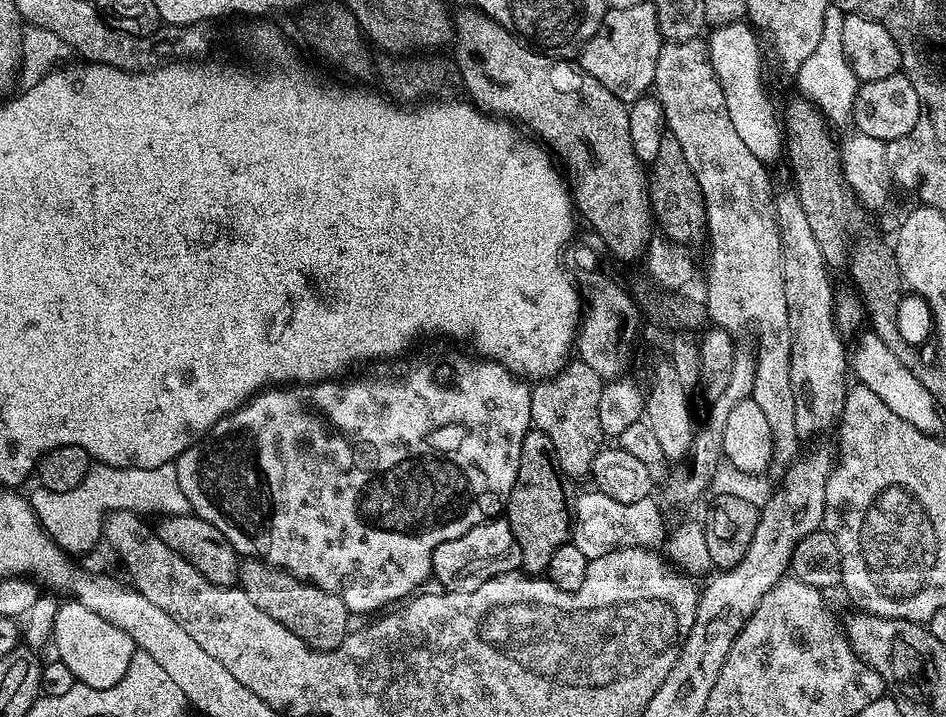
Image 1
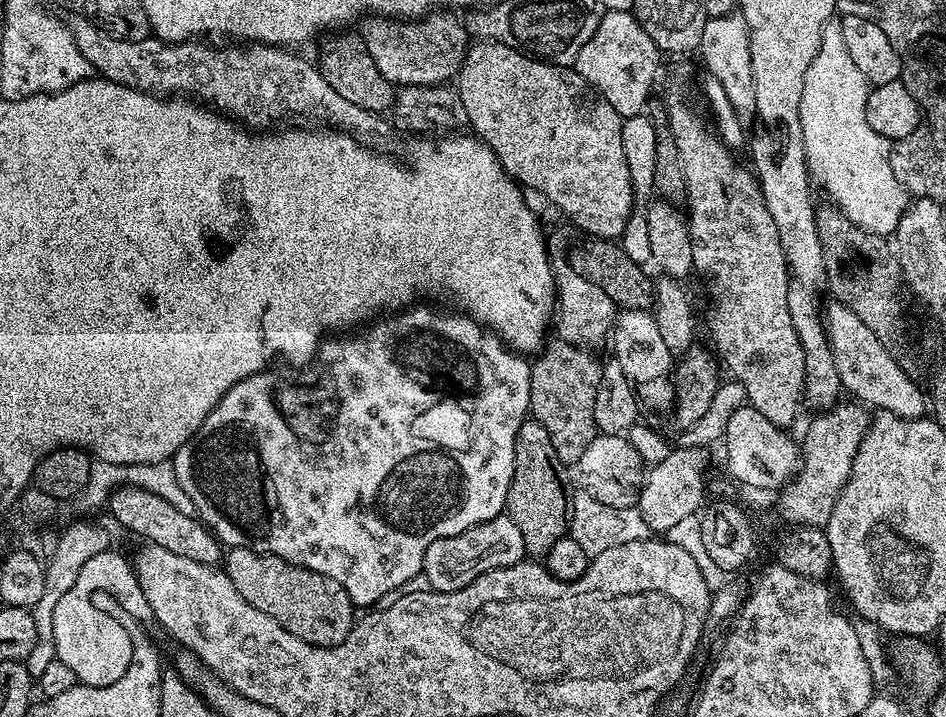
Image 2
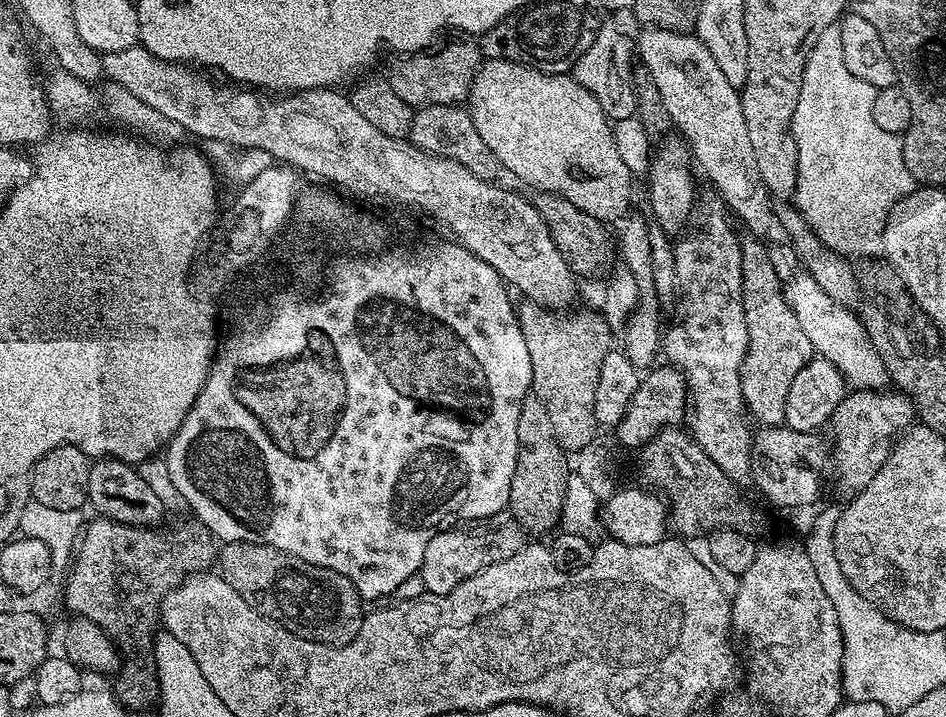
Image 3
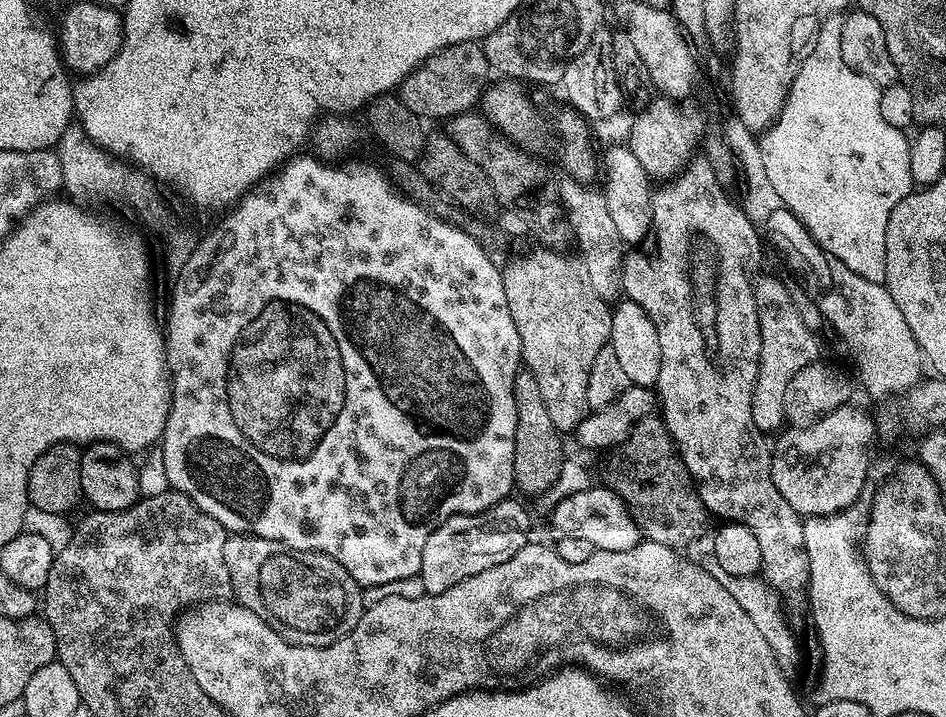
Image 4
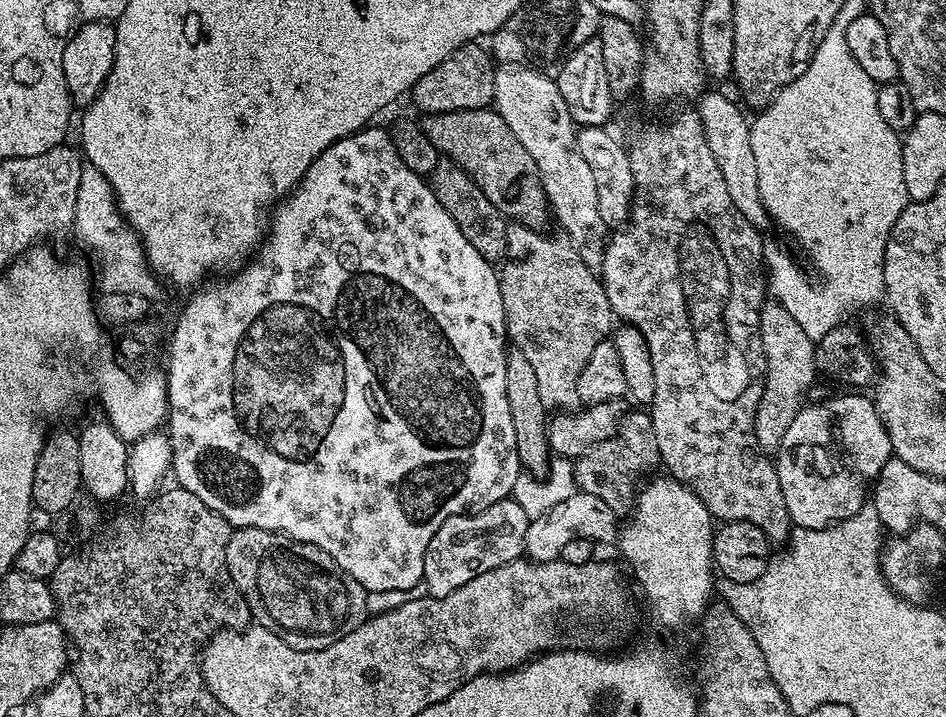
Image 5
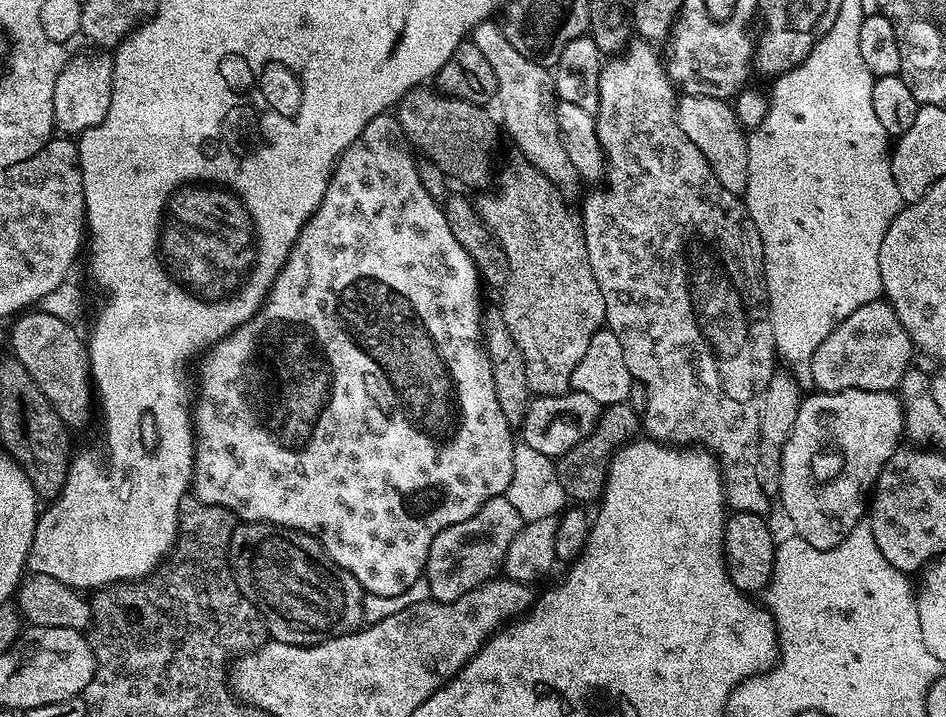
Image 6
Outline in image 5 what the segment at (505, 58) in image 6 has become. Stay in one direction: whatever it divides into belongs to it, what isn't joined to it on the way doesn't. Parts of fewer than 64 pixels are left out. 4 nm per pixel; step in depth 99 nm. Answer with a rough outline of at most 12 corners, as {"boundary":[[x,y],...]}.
{"boundary":[[495,65],[494,111],[534,158],[559,231],[594,270],[609,225],[549,73]]}

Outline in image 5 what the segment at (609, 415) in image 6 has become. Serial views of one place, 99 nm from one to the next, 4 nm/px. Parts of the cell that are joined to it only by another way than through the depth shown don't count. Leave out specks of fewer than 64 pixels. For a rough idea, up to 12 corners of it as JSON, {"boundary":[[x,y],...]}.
{"boundary":[[625,411],[575,457],[579,491],[629,515],[639,476],[660,464],[651,415]]}

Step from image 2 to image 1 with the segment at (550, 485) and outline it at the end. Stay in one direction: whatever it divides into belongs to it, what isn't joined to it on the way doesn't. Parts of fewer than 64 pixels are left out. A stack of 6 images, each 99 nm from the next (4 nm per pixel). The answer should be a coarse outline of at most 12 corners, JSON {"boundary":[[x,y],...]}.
{"boundary":[[529,430],[506,519],[520,568],[547,573],[569,543],[570,481],[554,442]]}

